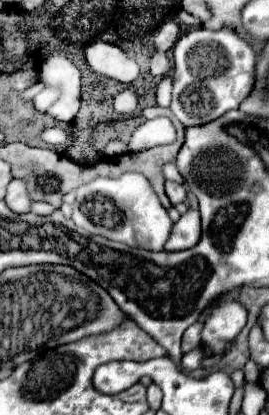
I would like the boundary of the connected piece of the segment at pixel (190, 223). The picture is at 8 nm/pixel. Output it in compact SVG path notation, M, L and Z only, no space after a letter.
M189 209L177 223L173 223L171 235L165 243L165 251L183 251L195 247L202 235L199 211Z

